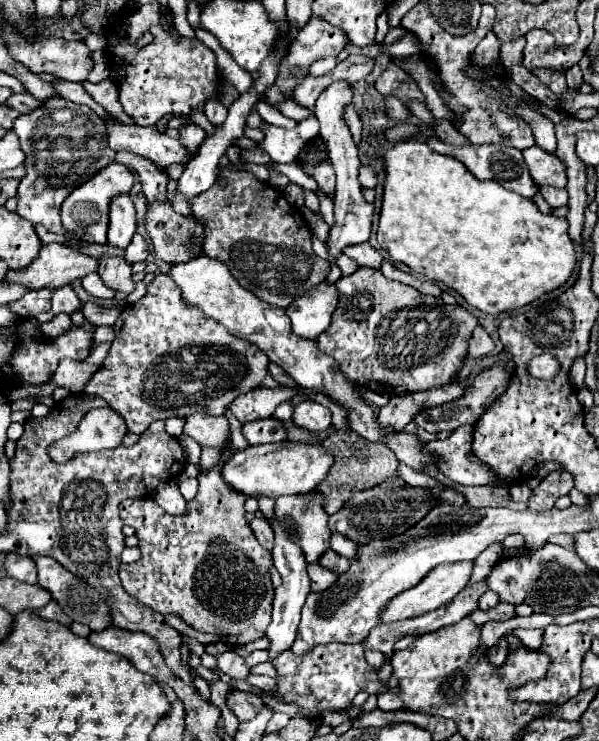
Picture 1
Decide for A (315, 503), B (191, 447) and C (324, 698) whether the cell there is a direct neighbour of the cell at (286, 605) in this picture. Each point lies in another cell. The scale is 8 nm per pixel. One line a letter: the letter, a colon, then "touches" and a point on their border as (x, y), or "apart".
A: touches (287, 534)
B: apart
C: touches (279, 652)

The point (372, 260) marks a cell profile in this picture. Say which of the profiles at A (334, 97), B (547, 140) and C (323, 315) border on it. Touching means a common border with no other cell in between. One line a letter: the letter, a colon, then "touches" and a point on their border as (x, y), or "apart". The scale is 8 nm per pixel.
A: touches (353, 244)
B: apart
C: apart

